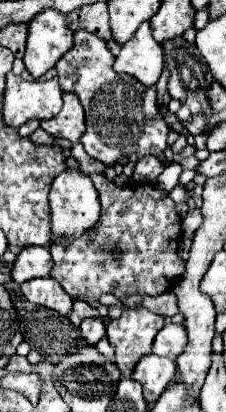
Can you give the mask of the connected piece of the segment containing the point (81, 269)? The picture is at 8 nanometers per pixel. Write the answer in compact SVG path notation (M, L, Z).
M103 184L103 214L99 222L83 236L73 240L61 236L61 240L51 244L51 258L59 258L59 265L54 265L50 276L59 281L73 300L99 300L103 294L117 298L133 294L157 296L167 292L185 270L185 262L177 254L179 236L181 216L165 190L153 184L125 188Z

